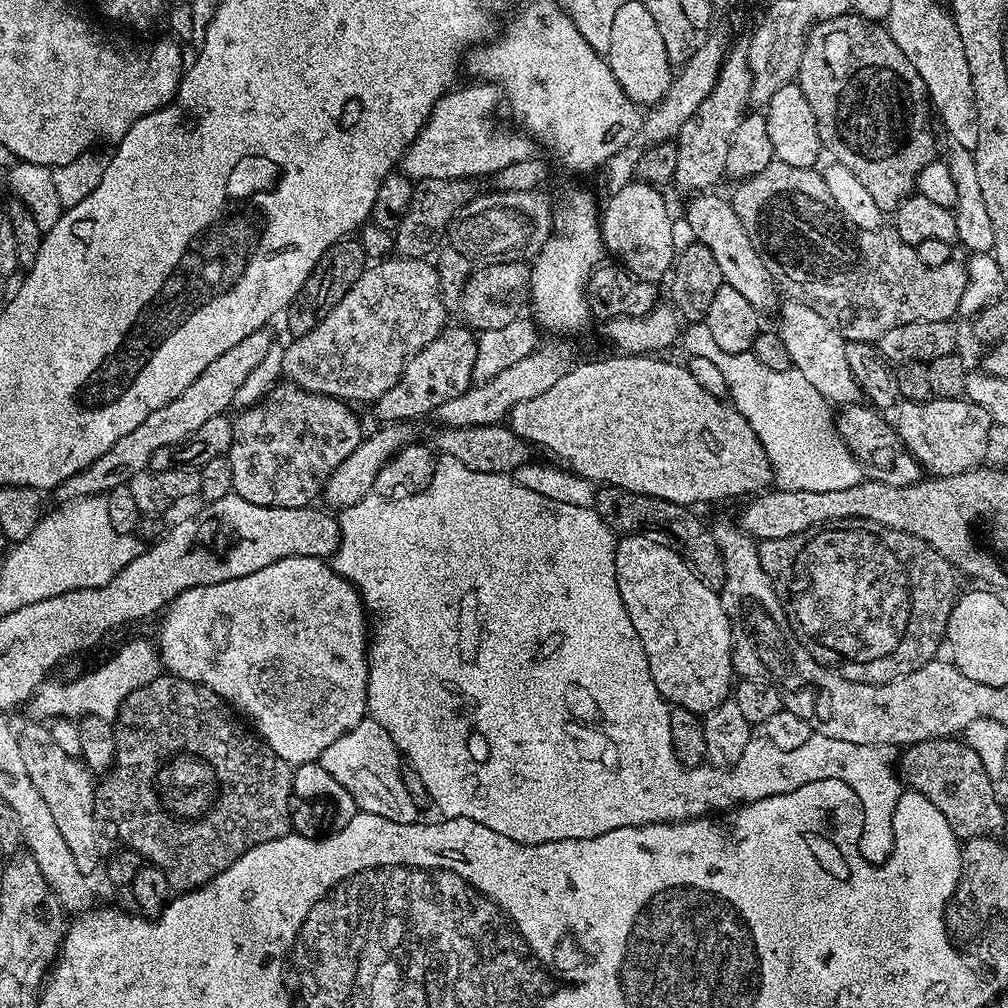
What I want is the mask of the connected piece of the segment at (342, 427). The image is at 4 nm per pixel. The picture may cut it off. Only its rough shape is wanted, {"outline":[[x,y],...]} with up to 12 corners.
{"outline":[[280,382],[232,420],[232,491],[306,508],[362,439]]}

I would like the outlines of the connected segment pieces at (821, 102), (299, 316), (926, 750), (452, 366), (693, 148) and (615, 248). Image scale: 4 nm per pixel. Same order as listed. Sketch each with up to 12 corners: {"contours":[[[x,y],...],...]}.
{"contours":[[[887,27],[804,43],[821,149],[895,210],[938,156],[924,83]],[[359,239],[322,254],[286,309],[289,337],[310,334],[362,278]],[[960,738],[909,744],[903,783],[957,838],[1000,834],[1004,808]],[[445,327],[374,401],[413,422],[473,387],[477,333]],[[729,51],[714,90],[676,135],[675,186],[704,194],[725,179],[752,71]],[[640,179],[611,193],[598,231],[637,280],[678,255],[663,191]]]}

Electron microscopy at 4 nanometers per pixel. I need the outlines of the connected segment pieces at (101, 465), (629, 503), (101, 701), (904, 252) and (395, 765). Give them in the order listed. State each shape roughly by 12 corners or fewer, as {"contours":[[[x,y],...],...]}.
{"contours":[[[267,327],[54,490],[103,495],[232,408],[274,344]],[[597,488],[617,534],[659,534],[706,586],[726,582],[724,555],[695,511]],[[124,645],[68,683],[45,677],[20,712],[114,721],[134,690],[161,675],[157,649]],[[815,167],[730,203],[777,289],[845,341],[952,320],[967,267],[849,226]],[[377,720],[318,763],[359,811],[417,823],[400,751]]]}

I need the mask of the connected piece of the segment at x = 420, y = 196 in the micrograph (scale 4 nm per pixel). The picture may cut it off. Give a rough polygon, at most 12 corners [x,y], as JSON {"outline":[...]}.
{"outline":[[468,178],[415,181],[395,255],[431,257],[478,195]]}

